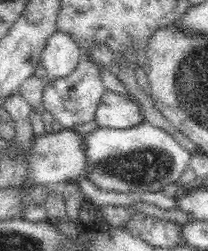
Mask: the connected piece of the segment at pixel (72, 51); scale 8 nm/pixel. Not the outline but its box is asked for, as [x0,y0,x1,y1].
[41,31,82,80]

